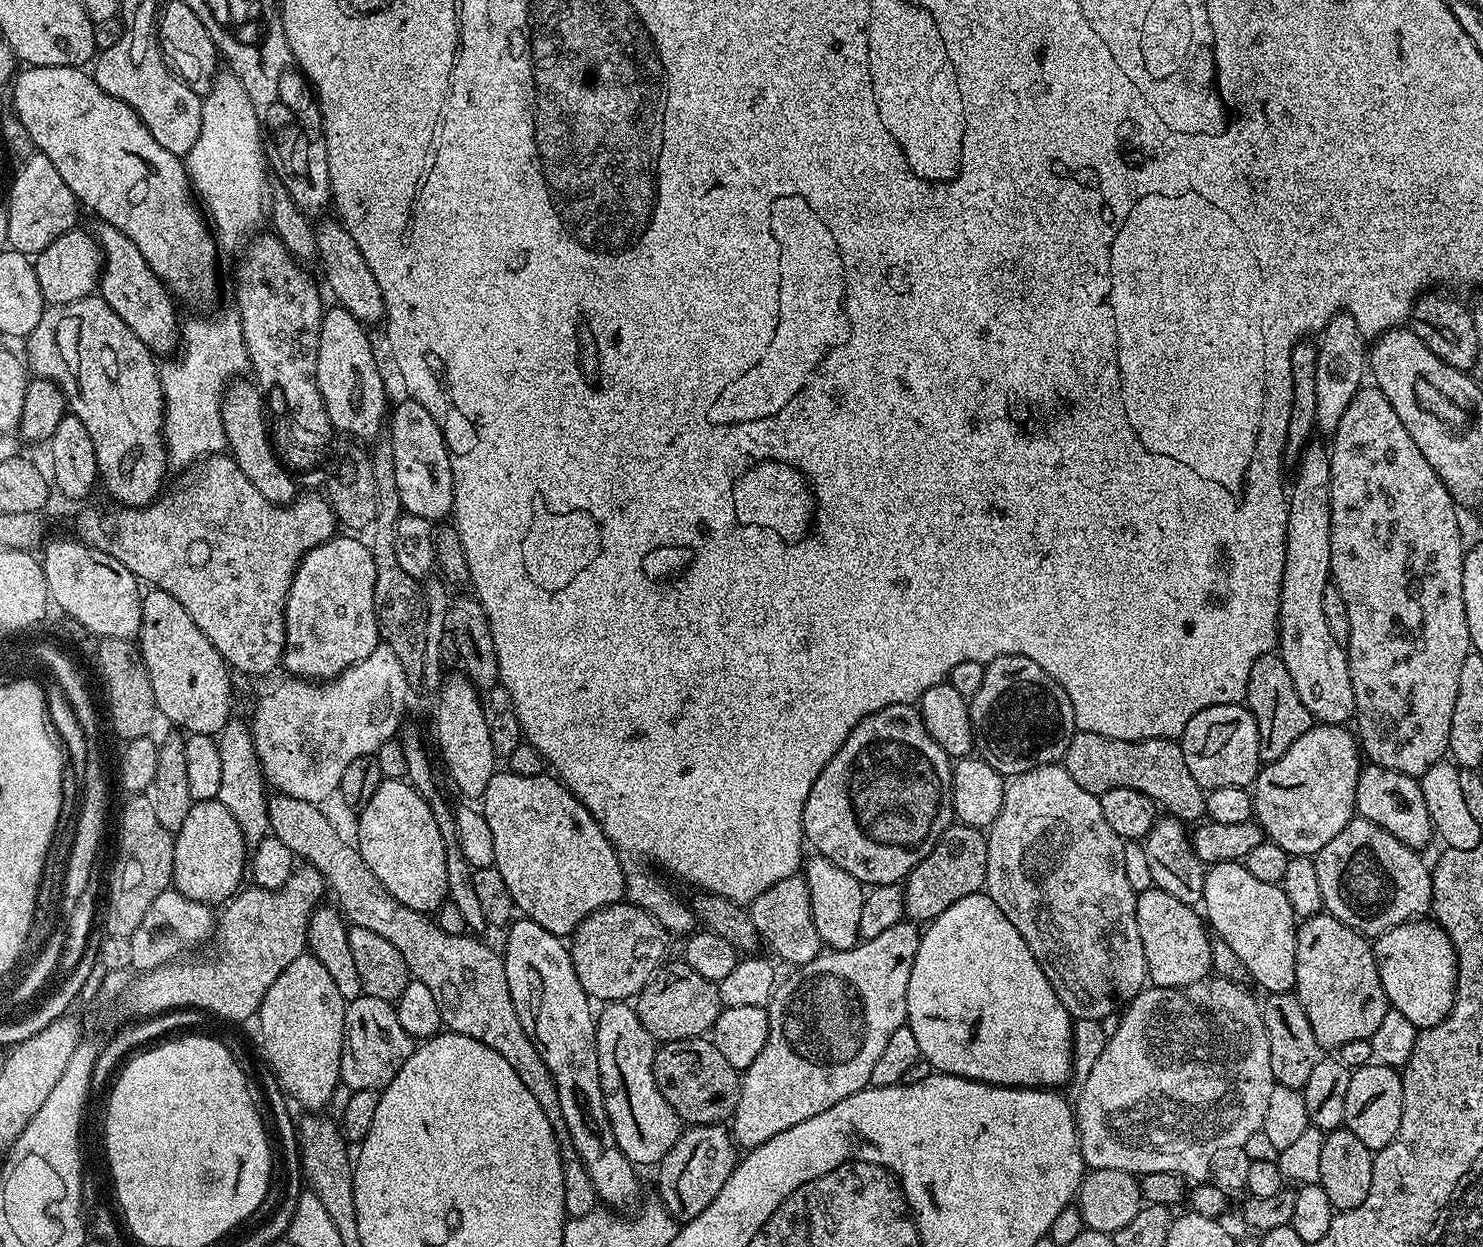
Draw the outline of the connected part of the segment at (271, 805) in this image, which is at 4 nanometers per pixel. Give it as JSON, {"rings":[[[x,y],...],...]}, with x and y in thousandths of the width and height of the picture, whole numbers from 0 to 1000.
{"rings":[[[189,635],[181,638],[180,641],[183,670],[188,672],[197,682],[198,687],[202,689],[203,686],[205,689],[203,690],[215,698],[223,718],[224,715],[227,718],[226,724],[234,740],[252,746],[252,749],[258,749],[258,752],[260,752],[260,755],[263,755],[263,759],[266,759],[266,762],[274,768],[277,785],[289,792],[293,804],[295,804],[297,822],[301,827],[308,828],[330,839],[330,842],[336,842],[336,845],[344,852],[347,861],[352,864],[355,874],[360,877],[363,887],[365,887],[368,897],[371,897],[374,913],[378,920],[382,976],[389,978],[403,971],[403,960],[401,948],[398,948],[398,941],[395,941],[394,933],[384,913],[382,897],[379,897],[379,887],[376,884],[376,874],[371,864],[371,858],[368,858],[368,852],[365,852],[361,836],[349,820],[344,791],[341,787],[339,766],[335,761],[334,763],[330,758],[326,757],[320,750],[301,749],[301,746],[296,744],[291,734],[276,730],[276,727],[271,727],[271,723],[268,723],[268,720],[266,720],[266,717],[263,717],[263,714],[260,714],[260,711],[252,704],[252,698],[247,694],[242,679],[239,676],[234,677],[229,671],[229,666],[221,658],[216,645],[210,645],[204,640],[196,640]]]}

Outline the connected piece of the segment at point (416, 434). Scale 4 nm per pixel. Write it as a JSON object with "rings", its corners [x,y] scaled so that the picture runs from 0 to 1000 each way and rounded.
{"rings":[[[272,319],[270,325],[263,330],[263,346],[266,356],[266,386],[268,387],[268,397],[270,399],[272,410],[276,414],[287,415],[292,419],[299,419],[304,415],[306,393],[305,392],[305,378],[303,377],[303,364],[299,354],[298,345],[293,335],[290,335],[290,329],[285,326],[279,319]]]}

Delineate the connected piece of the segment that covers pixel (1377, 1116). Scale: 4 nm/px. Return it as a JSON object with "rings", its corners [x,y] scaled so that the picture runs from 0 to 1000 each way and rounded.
{"rings":[[[926,852],[912,859],[908,874],[906,904],[910,905],[927,925],[937,919],[937,916],[940,916],[940,909],[943,909],[943,903],[945,903],[946,873],[946,862],[934,853]]]}

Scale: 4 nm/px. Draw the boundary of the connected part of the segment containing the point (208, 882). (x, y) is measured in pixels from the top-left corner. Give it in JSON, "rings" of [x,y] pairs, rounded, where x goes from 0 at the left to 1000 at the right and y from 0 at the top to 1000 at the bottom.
{"rings":[[[146,641],[133,642],[125,653],[125,659],[117,669],[116,709],[118,715],[131,723],[150,727],[163,715],[168,686],[163,666],[152,646]]]}

